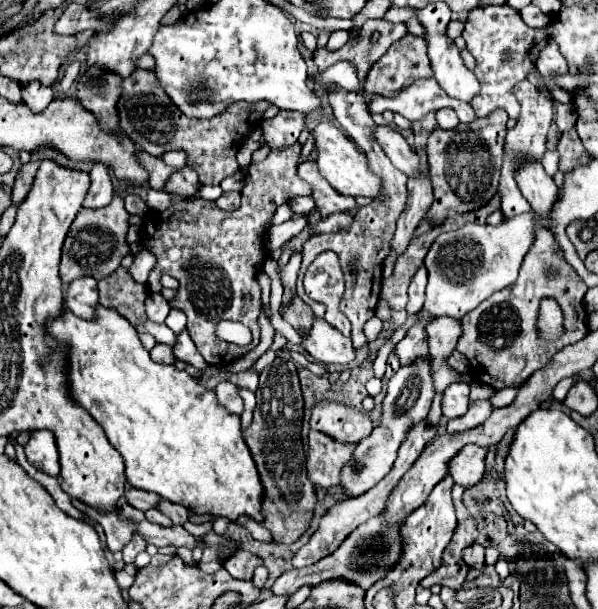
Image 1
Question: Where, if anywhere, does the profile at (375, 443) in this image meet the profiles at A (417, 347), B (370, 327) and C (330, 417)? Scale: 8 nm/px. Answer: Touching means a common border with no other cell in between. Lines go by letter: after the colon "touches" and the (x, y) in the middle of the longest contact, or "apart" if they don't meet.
A: touches (414, 358)
B: apart
C: touches (368, 435)

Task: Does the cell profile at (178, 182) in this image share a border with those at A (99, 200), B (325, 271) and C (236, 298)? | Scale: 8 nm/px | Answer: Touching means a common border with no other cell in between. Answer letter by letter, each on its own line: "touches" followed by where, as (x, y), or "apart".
A: apart
B: apart
C: touches (182, 195)

